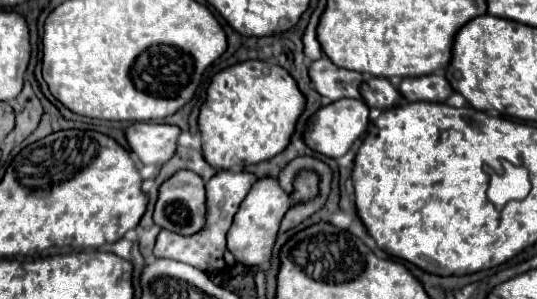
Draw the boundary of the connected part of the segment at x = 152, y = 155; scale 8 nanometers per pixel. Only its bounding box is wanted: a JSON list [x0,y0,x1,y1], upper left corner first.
[125,122,179,164]

